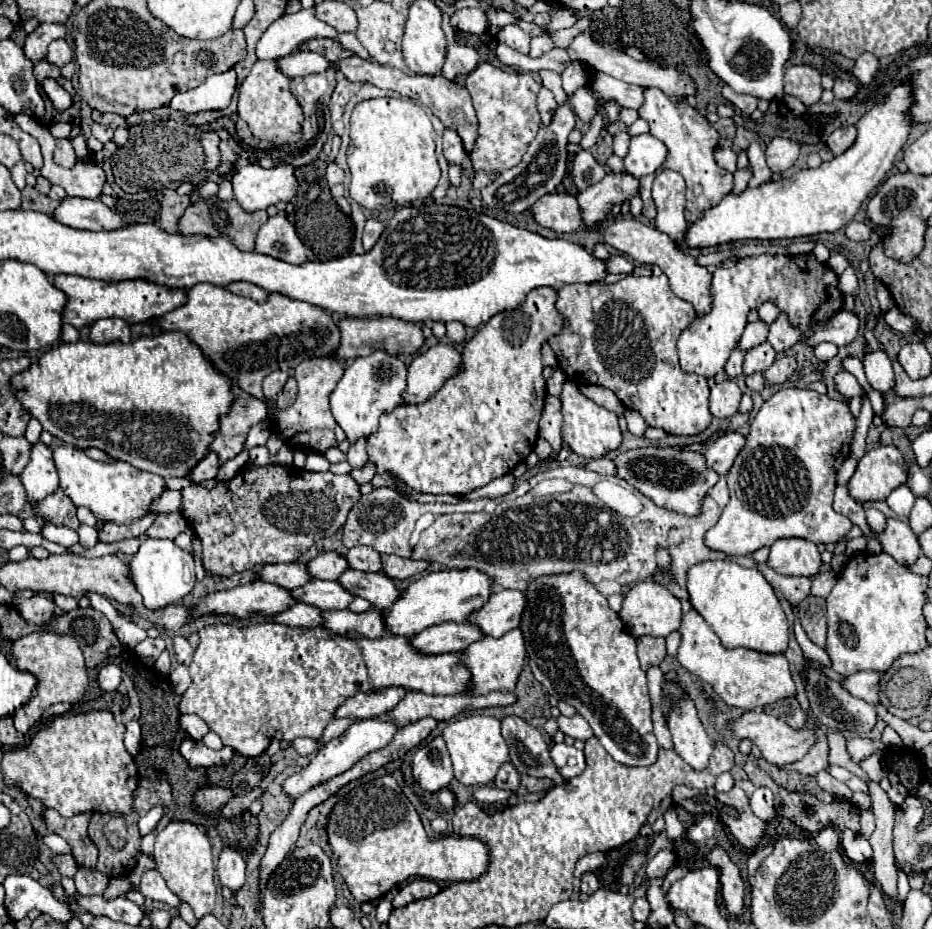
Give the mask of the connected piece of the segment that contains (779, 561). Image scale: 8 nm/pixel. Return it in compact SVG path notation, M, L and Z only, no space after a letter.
M782 538L770 546L766 564L784 576L812 578L820 570L820 552L814 542L802 538Z

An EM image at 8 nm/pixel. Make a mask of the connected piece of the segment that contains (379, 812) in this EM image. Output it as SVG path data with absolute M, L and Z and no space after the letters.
M386 774L368 784L352 788L342 800L338 800L328 816L326 824L328 844L332 854L338 858L338 870L350 890L350 894L358 902L370 902L382 898L390 888L408 880L410 876L428 878L428 880L448 880L448 882L462 882L462 880L476 880L488 868L488 850L486 846L471 837L457 835L445 836L438 840L430 840L418 812L410 804L410 800L402 794L396 780Z

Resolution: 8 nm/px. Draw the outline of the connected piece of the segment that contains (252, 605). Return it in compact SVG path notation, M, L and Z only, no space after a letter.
M256 580L250 584L236 586L232 590L222 590L214 592L206 598L202 598L194 610L192 616L202 616L202 614L232 614L238 618L250 618L252 614L262 614L262 616L274 616L290 606L296 604L296 598L292 596L290 590Z

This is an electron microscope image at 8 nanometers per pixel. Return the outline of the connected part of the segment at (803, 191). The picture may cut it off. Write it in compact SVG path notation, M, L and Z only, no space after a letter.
M910 82L896 84L856 122L858 136L844 154L822 162L816 170L798 170L792 178L746 188L742 194L728 194L718 206L710 208L704 218L690 224L682 248L704 248L752 238L800 238L840 230L856 216L862 202L890 172L912 128L912 104L914 86Z

